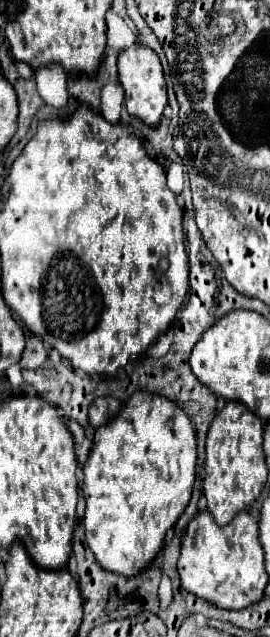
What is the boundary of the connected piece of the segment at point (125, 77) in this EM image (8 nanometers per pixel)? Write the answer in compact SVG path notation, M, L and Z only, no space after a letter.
M134 44L126 50L122 50L120 56L118 56L118 72L120 72L120 84L126 92L126 110L128 110L128 114L138 118L146 126L156 128L160 124L162 112L168 104L164 72L162 72L162 64L160 64L160 58L156 56L156 52L142 46L142 44Z

